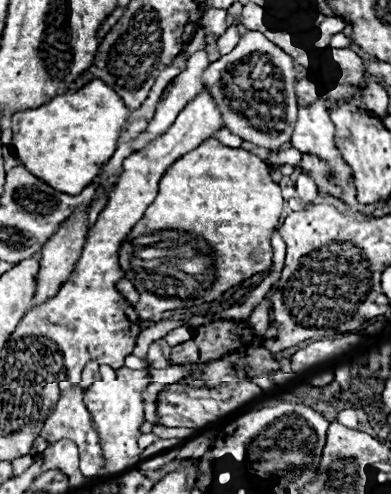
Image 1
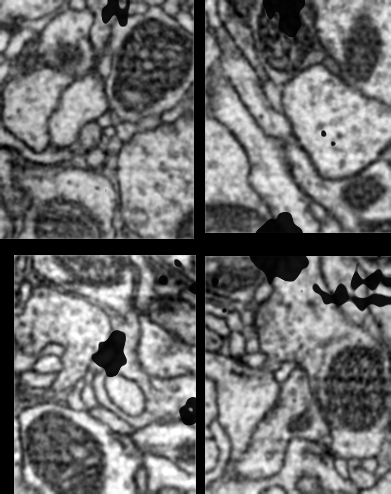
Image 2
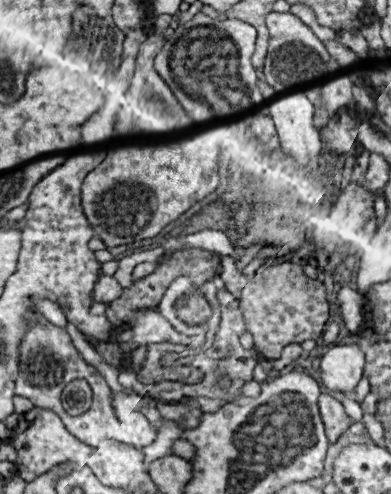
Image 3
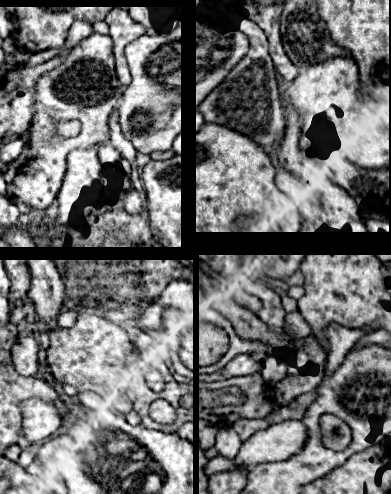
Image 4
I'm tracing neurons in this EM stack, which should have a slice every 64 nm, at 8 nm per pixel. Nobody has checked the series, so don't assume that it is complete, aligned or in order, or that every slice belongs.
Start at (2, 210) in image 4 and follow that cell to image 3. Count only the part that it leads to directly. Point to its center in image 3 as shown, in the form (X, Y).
(377, 174)

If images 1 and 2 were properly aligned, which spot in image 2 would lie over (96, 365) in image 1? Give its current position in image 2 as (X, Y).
(295, 365)

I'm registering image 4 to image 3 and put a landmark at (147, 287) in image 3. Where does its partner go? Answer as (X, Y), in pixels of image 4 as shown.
(250, 320)

